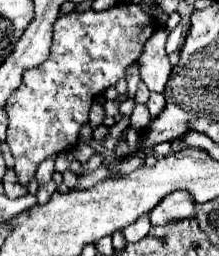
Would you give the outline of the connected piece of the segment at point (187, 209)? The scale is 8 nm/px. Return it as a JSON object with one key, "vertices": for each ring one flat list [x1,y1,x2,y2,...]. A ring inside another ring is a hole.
{"vertices":[[168,194,152,212,152,226,166,226,168,222,180,222,182,218,194,216,194,202,190,194]]}

